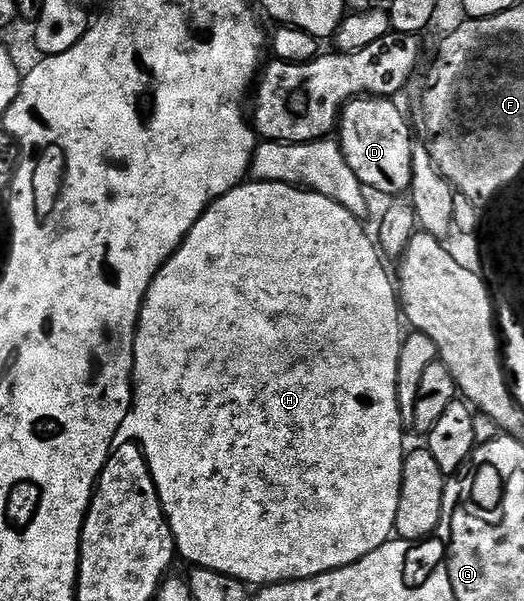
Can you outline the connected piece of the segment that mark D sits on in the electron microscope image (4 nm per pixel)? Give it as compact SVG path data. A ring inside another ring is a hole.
M356 97L355 100L347 102L341 110L341 120L337 125L337 140L339 147L342 149L345 159L349 163L349 167L353 167L353 175L357 175L357 179L364 185L364 187L370 187L376 189L379 193L395 193L391 195L403 195L411 188L411 176L413 175L413 155L416 151L416 146L411 145L411 129L407 126L407 117L401 110L395 106L394 100L385 97Z

